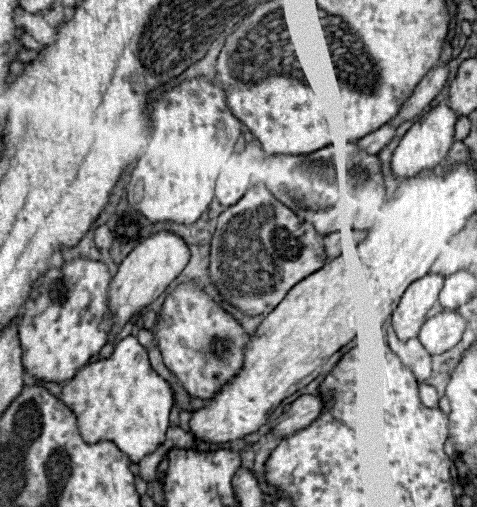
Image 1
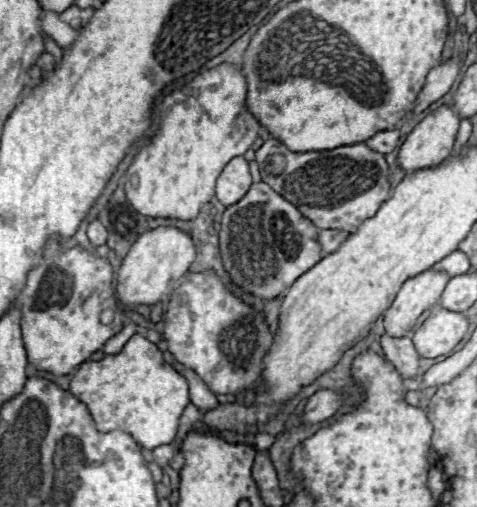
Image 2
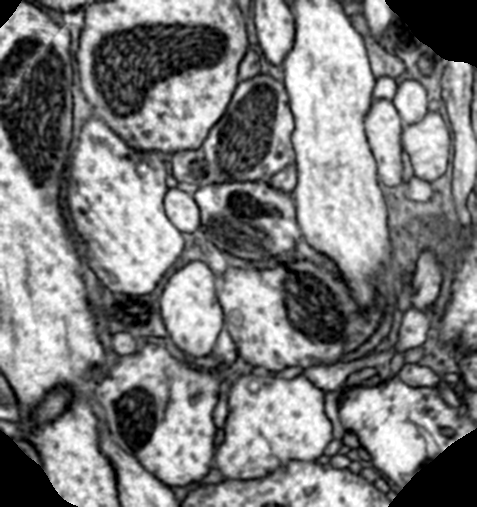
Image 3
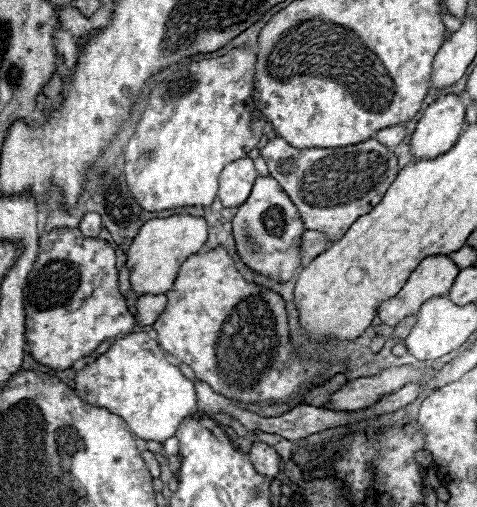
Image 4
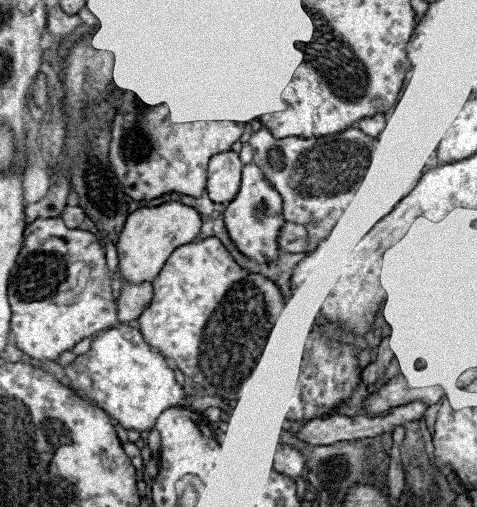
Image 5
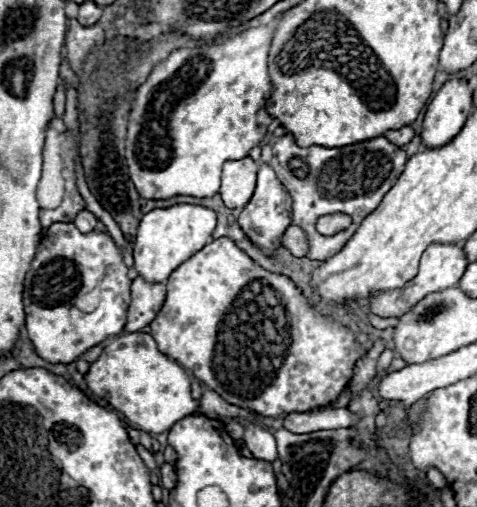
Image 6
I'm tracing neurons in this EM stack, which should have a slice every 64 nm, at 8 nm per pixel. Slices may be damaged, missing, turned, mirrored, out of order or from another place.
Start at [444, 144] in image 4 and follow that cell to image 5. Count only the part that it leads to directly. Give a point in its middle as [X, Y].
[471, 125]

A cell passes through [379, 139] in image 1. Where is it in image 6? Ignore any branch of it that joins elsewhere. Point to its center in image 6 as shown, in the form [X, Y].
[405, 135]

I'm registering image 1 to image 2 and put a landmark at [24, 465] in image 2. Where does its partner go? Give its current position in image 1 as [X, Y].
[15, 471]

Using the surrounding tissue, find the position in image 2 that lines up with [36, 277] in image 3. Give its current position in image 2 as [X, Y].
[89, 113]

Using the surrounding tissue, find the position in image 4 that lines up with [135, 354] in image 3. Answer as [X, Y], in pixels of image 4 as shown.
[92, 244]

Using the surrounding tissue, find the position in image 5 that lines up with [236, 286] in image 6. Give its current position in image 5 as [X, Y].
[225, 281]

